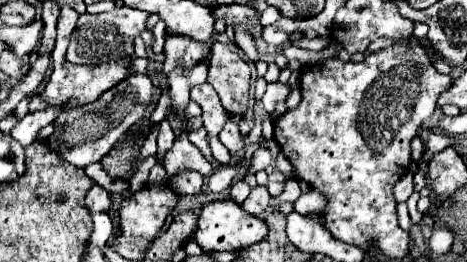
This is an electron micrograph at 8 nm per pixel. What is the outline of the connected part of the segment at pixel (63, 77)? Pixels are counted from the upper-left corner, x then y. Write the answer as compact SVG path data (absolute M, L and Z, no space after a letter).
M56 43L54 51L52 51L54 71L46 83L46 89L38 97L32 97L30 111L44 109L46 105L64 105L72 97L82 105L90 103L90 101L98 99L100 93L104 93L106 89L114 87L118 81L122 81L124 77L130 75L130 61L103 63L94 67L90 67L90 65L66 65L66 47L68 47L68 43Z

